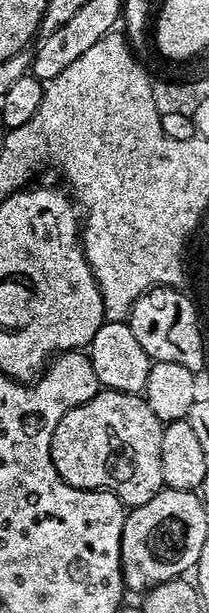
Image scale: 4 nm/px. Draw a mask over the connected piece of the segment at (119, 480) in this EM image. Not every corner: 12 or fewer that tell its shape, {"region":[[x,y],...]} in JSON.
{"region":[[102,388],[51,435],[71,487],[126,507],[165,485],[163,423]]}

